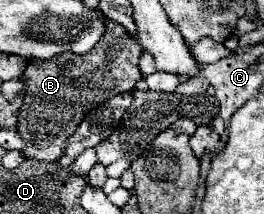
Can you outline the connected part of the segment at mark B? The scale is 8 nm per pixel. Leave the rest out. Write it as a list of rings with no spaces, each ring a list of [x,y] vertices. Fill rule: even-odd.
[[[105,20],[105,32],[101,40],[87,54],[61,52],[49,60],[31,60],[23,72],[27,88],[23,94],[23,106],[19,112],[19,134],[27,140],[23,156],[55,162],[65,154],[69,136],[89,110],[105,100],[129,92],[143,78],[139,72],[139,56],[143,48],[139,42],[115,20]]]

